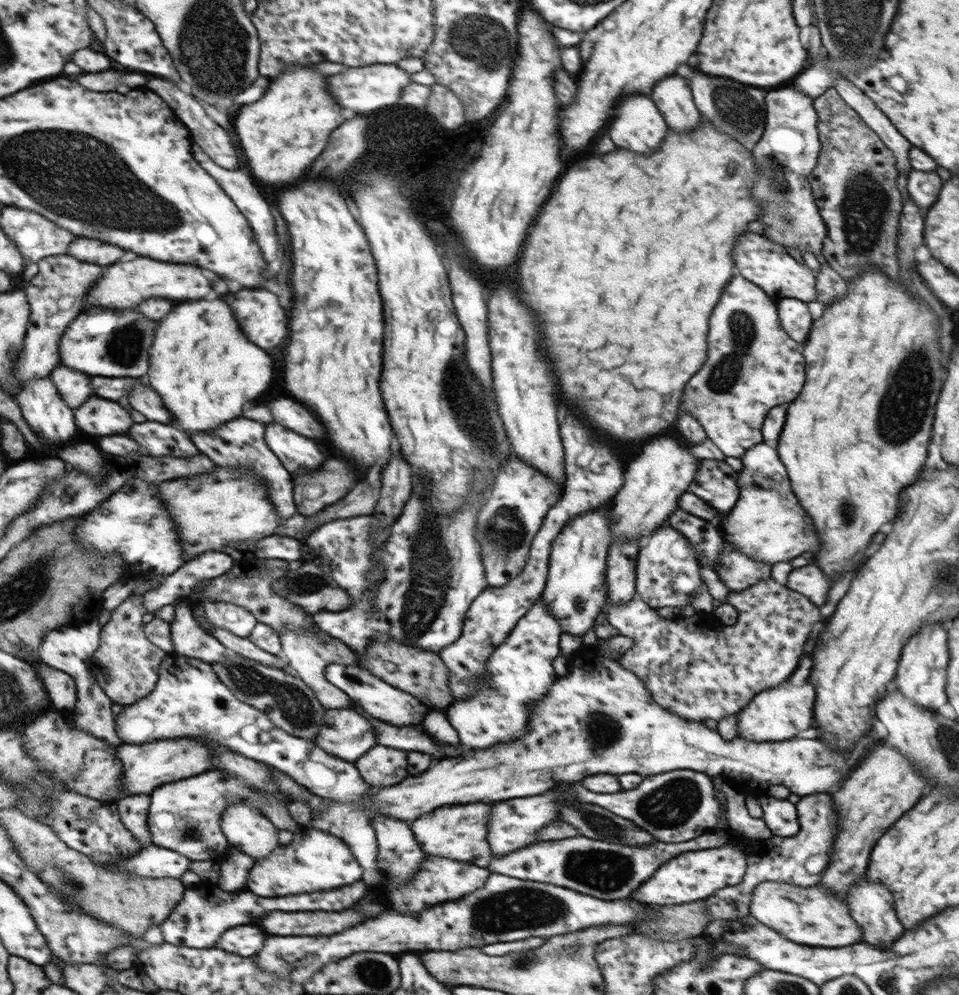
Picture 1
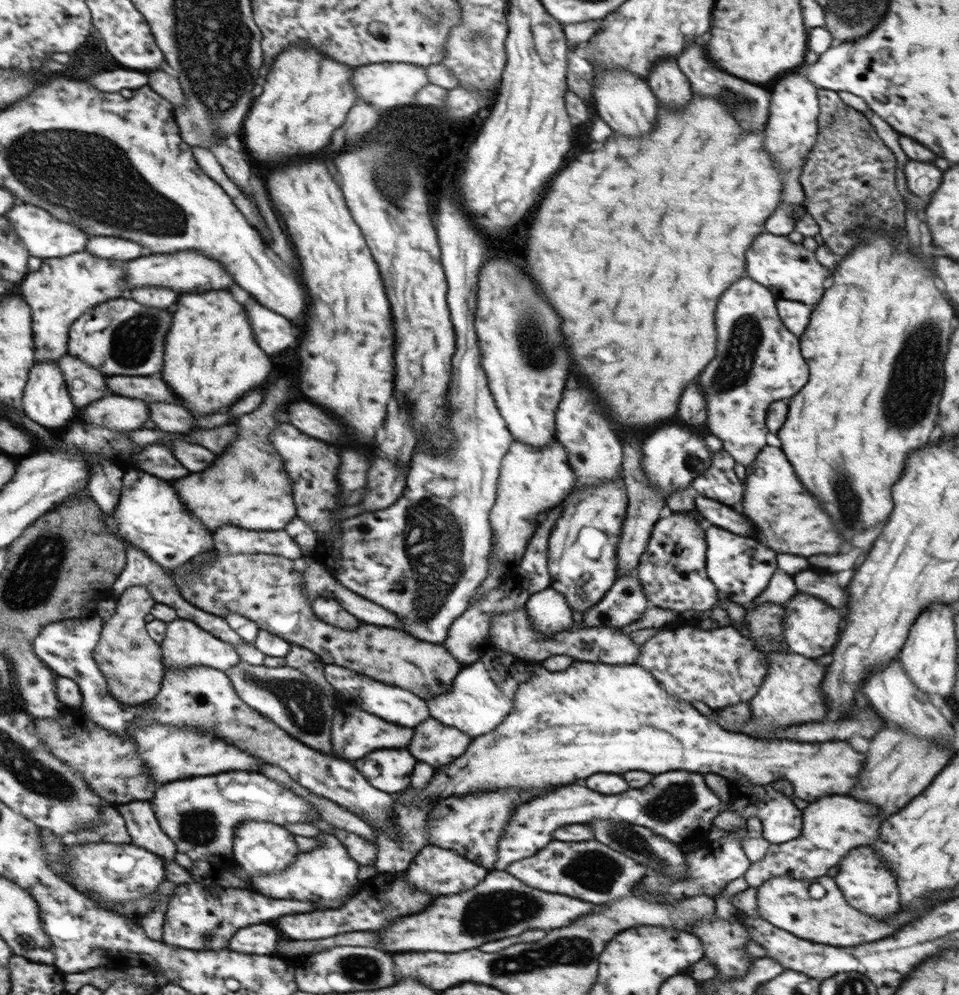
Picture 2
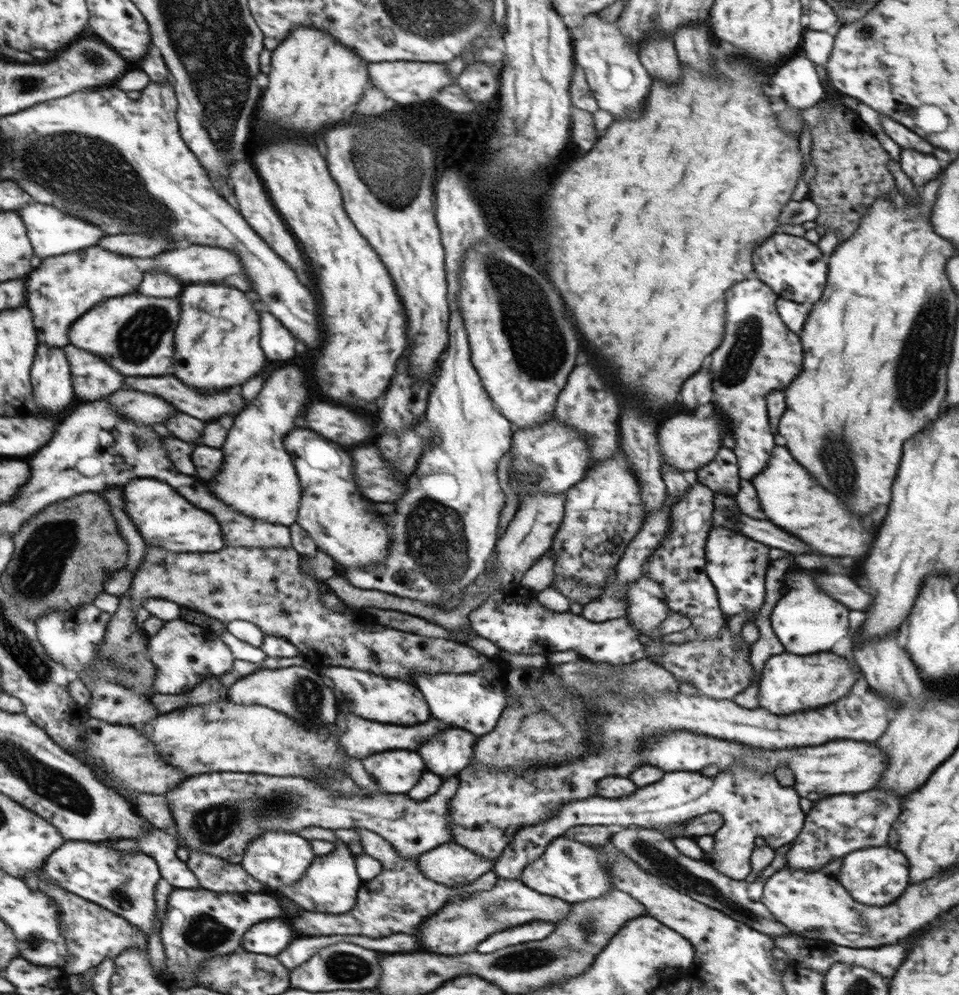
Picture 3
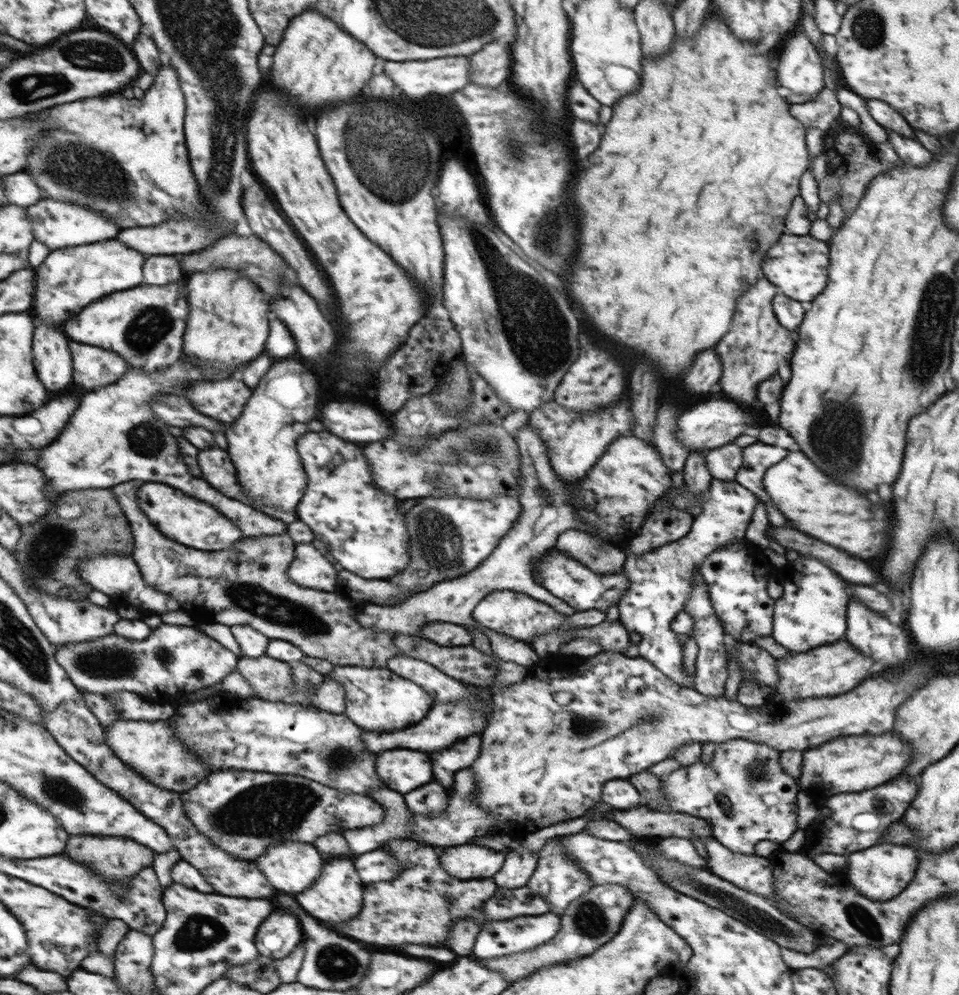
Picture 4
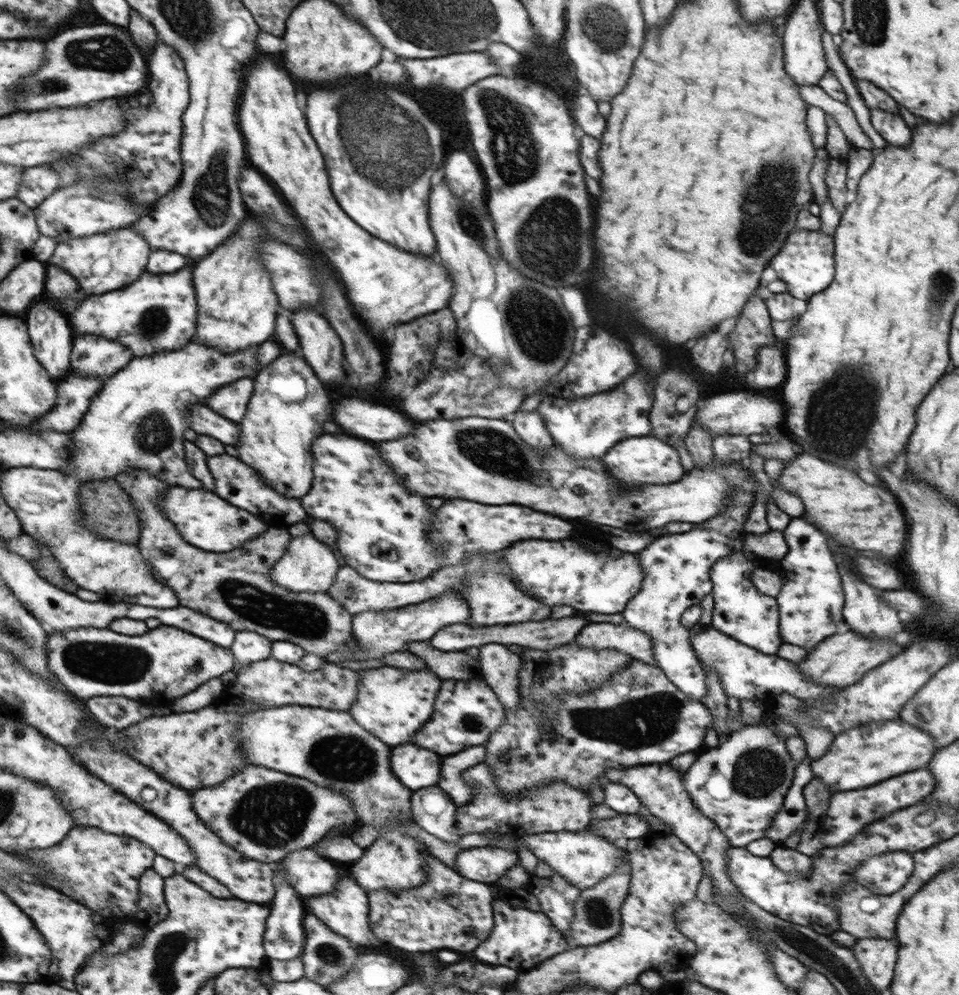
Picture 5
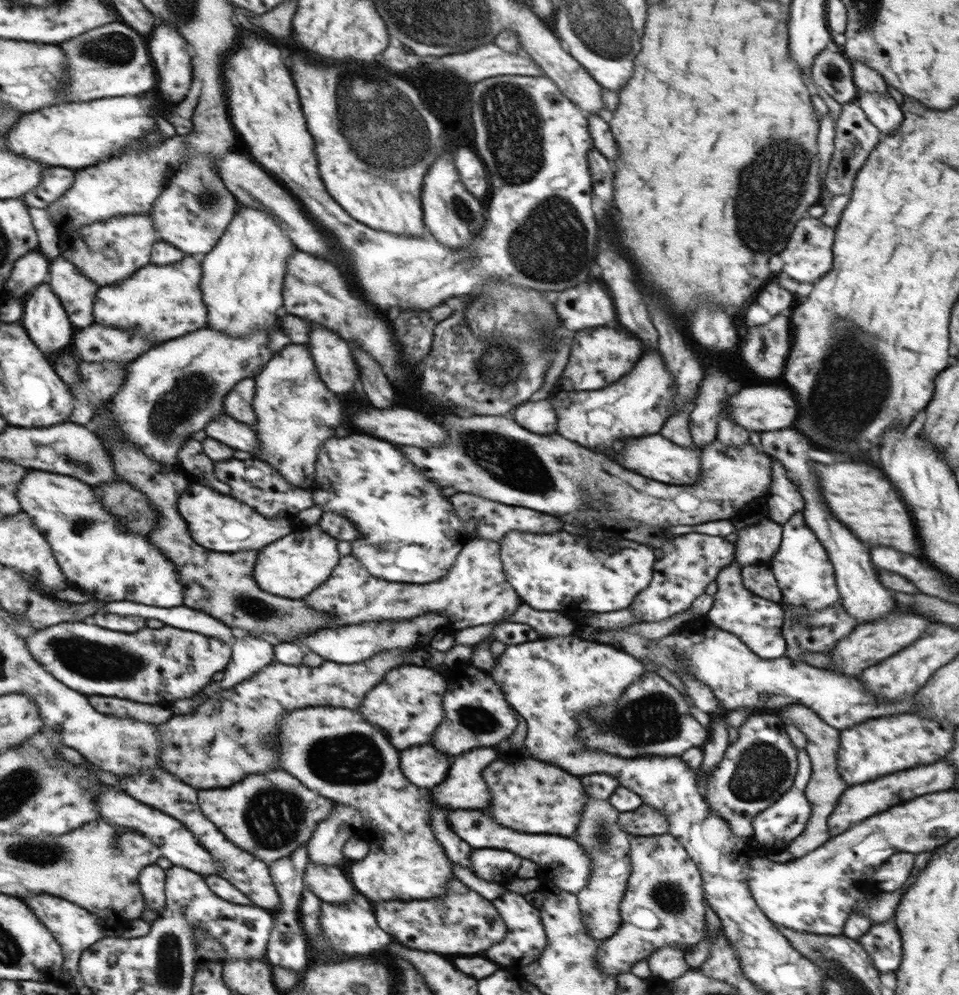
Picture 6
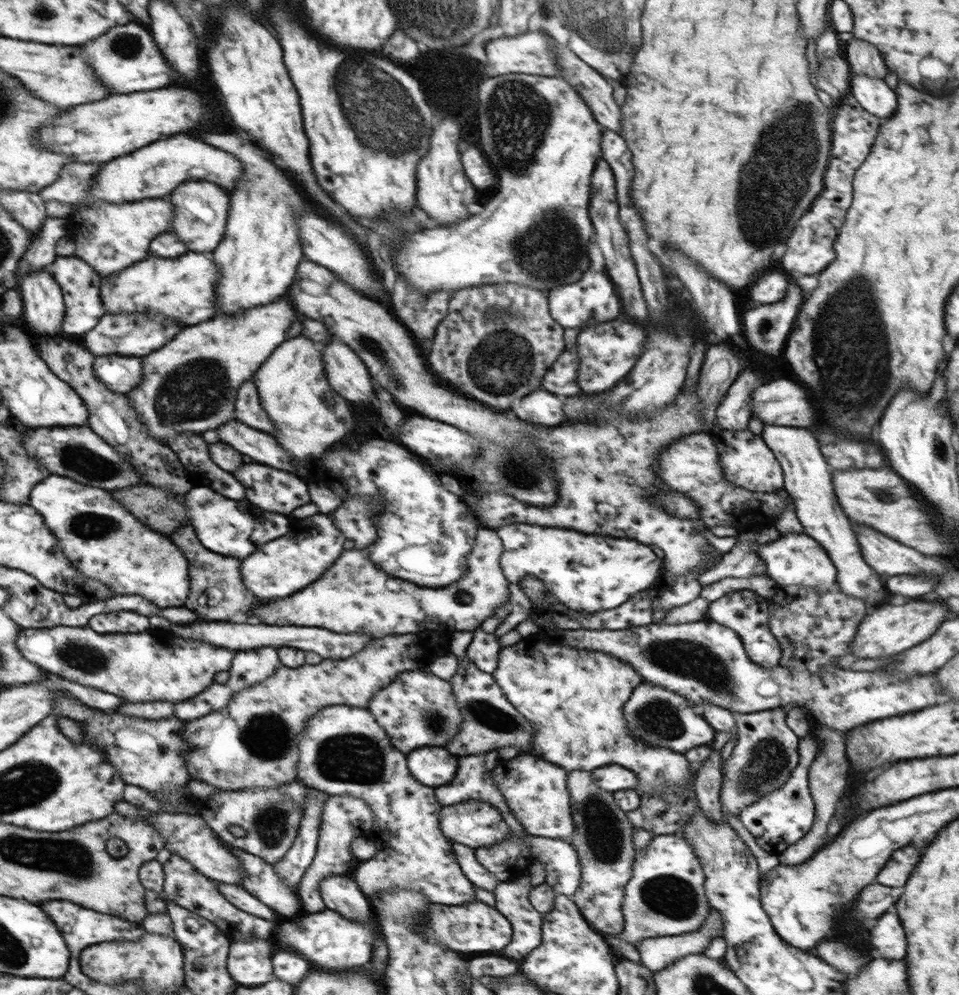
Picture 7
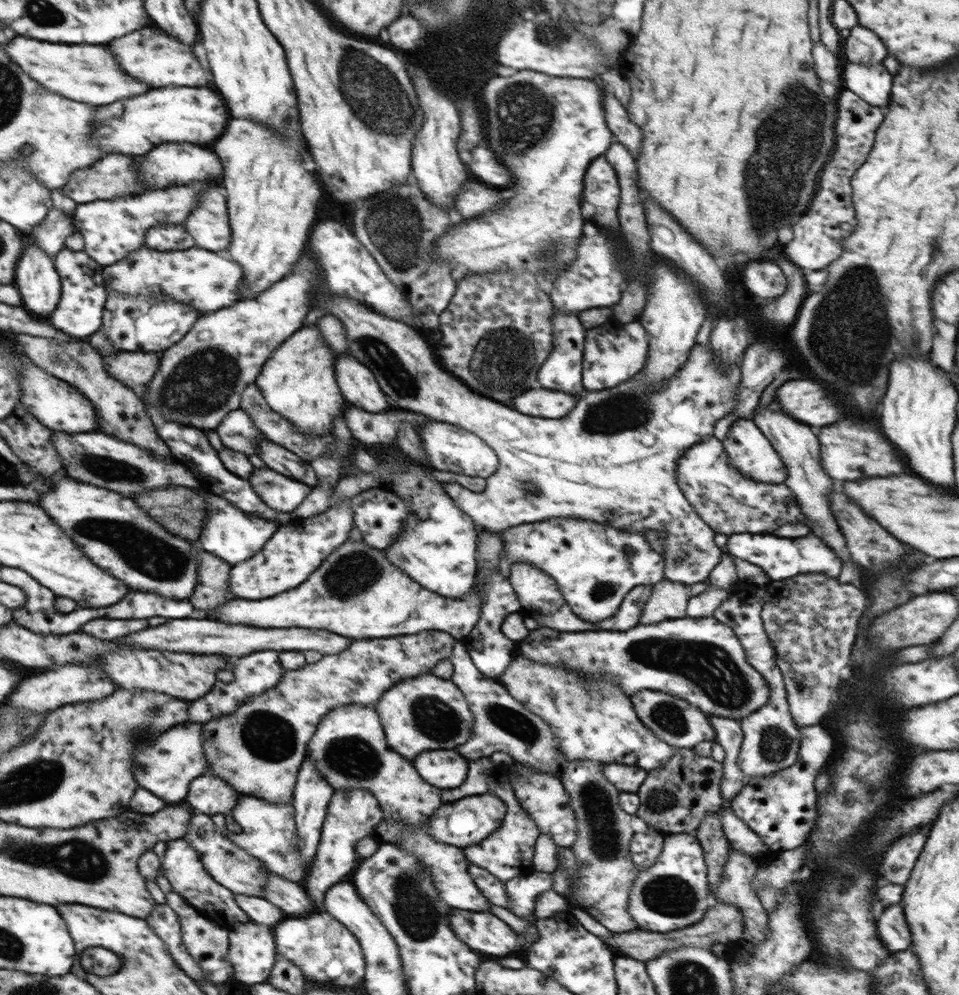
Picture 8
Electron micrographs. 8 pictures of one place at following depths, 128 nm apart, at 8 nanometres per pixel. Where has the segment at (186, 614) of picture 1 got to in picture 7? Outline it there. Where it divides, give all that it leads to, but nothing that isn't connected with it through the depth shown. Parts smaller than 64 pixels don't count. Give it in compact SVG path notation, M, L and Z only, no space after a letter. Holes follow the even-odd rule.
M55 626L52 628L21 629L17 646L32 664L37 664L46 673L60 675L86 687L96 688L119 696L124 701L150 702L194 699L215 682L214 676L228 670L234 662L236 652L228 648L214 648L204 642L186 642L170 634L103 634L86 627Z

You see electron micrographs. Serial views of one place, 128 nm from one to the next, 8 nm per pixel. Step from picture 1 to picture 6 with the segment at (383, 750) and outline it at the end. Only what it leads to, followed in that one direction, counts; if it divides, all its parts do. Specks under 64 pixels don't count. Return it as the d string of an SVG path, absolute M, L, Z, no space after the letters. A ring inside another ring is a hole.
M416 746L402 750L400 766L404 776L421 789L433 789L440 784L450 770L452 757L442 754L436 747Z

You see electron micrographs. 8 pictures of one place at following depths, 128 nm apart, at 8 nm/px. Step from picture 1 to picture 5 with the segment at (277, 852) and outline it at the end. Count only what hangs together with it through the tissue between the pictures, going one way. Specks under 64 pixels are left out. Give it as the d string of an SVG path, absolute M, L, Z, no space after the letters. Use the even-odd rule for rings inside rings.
M351 877L340 879L336 884L336 890L328 892L328 895L304 898L306 907L310 909L332 932L340 934L350 946L362 950L362 946L382 946L382 941L376 939L376 935L370 929L368 913L370 913L367 892Z

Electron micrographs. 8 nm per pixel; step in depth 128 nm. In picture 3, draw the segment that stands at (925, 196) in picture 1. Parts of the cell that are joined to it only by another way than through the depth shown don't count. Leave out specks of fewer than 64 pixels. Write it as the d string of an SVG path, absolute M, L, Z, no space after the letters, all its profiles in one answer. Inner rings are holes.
M902 149L899 155L902 170L921 188L940 173L942 163L931 154L923 154L914 149Z

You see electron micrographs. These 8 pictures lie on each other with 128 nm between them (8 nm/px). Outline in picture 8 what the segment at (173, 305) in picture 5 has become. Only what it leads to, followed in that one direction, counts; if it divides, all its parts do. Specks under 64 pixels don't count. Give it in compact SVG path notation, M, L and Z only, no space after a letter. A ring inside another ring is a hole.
M194 245L188 250L159 251L148 246L132 251L128 258L103 267L105 286L124 295L164 295L172 297L202 314L234 305L243 283L242 265L228 252L212 252Z

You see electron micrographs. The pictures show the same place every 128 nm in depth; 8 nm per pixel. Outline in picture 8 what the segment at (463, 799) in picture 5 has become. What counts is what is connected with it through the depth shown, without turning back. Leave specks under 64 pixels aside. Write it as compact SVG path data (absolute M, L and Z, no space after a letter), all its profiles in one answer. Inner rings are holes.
M482 757L476 762L470 762L470 770L468 770L466 782L460 784L456 790L441 790L441 799L446 804L456 802L456 800L460 800L464 796L470 796L470 794L484 794L486 790L496 794L504 802L506 805L505 817L502 819L502 826L500 826L500 832L496 834L496 838L492 834L492 836L486 837L484 841L472 846L466 846L462 850L467 862L486 870L503 883L518 877L535 874L533 859L536 842L541 836L540 829L536 827L536 821L518 803L512 785L498 771L498 766L490 760L490 757Z

